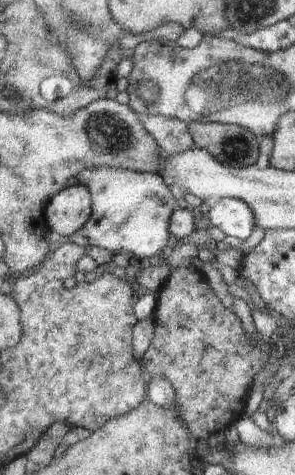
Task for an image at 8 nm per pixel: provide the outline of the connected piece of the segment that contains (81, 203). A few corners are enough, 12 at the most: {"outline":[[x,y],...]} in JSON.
{"outline":[[78,183],[52,198],[51,231],[74,240],[92,214],[92,191]]}

